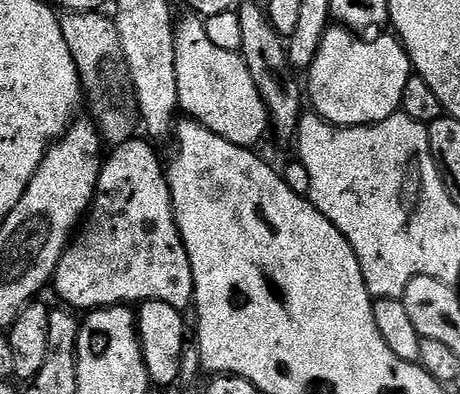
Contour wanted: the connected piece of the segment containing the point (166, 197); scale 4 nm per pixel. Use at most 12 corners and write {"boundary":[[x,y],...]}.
{"boundary":[[113,147],[56,267],[69,309],[157,300],[194,274],[166,166]]}

